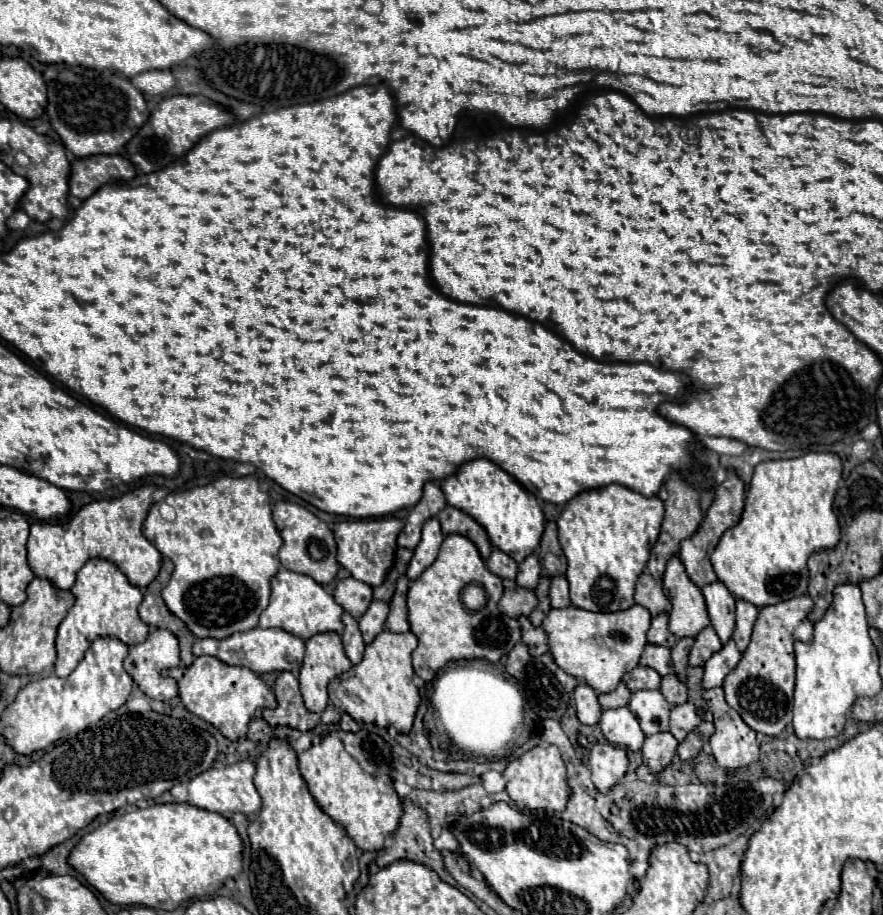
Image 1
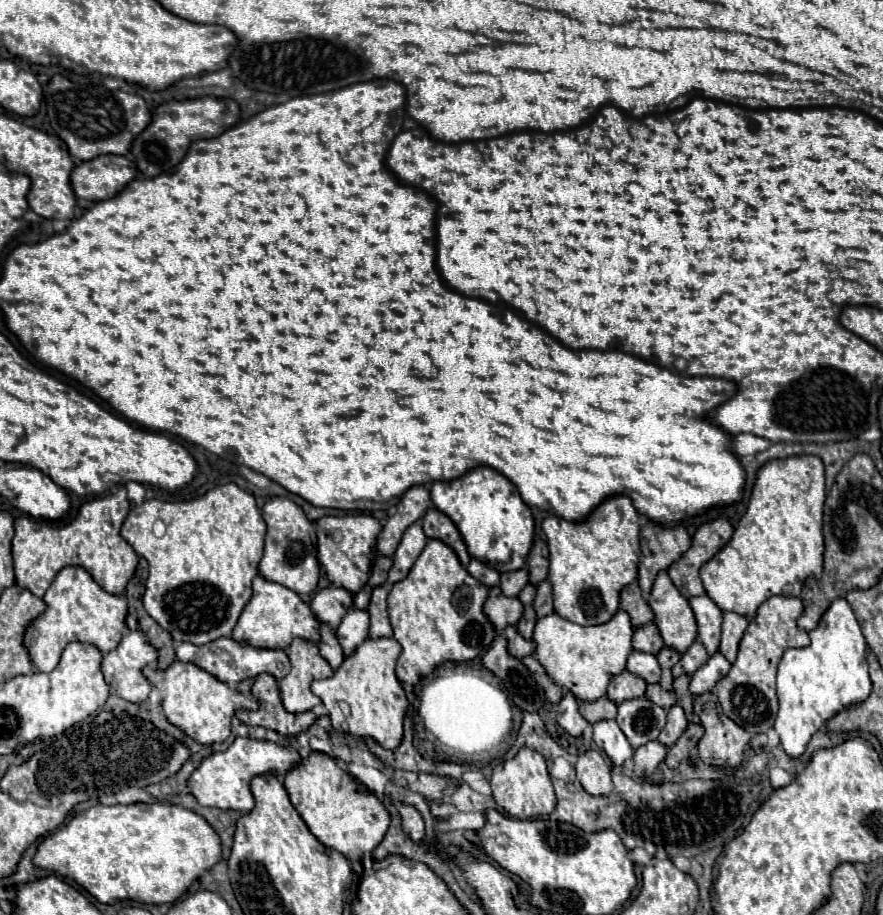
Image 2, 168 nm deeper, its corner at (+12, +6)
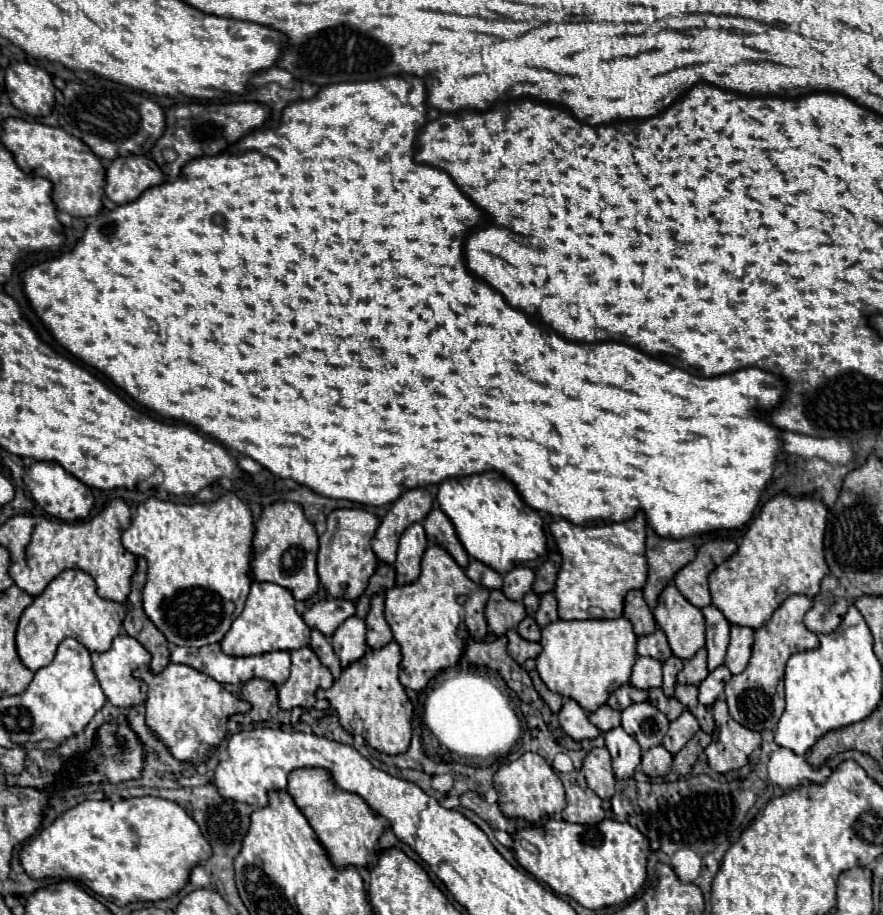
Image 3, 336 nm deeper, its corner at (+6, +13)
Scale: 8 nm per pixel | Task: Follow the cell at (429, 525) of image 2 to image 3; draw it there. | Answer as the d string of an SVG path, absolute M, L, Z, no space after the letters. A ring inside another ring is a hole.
M433 509L425 521L423 521L423 529L427 533L427 539L439 547L445 547L445 551L449 551L449 555L457 561L457 565L461 569L467 567L469 563L469 555L465 553L463 545L459 543L457 535L455 535L455 529L449 521L449 517L441 511L441 509Z

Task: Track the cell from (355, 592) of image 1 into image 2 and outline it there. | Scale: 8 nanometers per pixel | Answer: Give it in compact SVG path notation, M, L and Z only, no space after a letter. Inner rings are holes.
M327 586L317 592L311 600L311 608L317 614L319 622L327 622L333 628L339 626L345 612L353 606L353 594L341 586Z

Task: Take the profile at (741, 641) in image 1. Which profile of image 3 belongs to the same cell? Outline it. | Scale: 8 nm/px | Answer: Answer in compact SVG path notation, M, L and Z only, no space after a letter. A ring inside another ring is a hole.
M731 627L731 643L727 649L727 657L725 657L725 667L729 667L729 671L733 675L741 673L749 659L751 659L751 649L753 649L753 631L747 627Z

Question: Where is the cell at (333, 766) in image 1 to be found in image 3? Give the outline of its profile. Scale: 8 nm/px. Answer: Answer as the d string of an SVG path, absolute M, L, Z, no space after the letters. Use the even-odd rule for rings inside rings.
M297 769L289 773L289 779L291 779L291 791L287 785L287 793L291 793L295 805L307 817L309 825L317 833L333 865L341 869L349 865L369 867L377 841L381 833L387 829L387 819L373 813L373 809L359 795L337 789L331 783L329 773L323 769Z

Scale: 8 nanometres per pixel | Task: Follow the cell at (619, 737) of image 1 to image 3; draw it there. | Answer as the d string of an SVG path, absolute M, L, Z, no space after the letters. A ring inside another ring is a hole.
M621 727L605 733L605 747L613 757L613 771L617 779L631 779L641 763L641 747Z

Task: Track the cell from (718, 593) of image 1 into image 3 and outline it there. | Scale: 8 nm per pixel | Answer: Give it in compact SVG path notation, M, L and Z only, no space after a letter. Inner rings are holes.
M713 605L703 609L705 621L707 621L707 653L709 653L709 671L713 671L713 667L723 665L725 653L727 653L727 645L729 645L729 621L723 617L723 613L719 609L715 609Z

